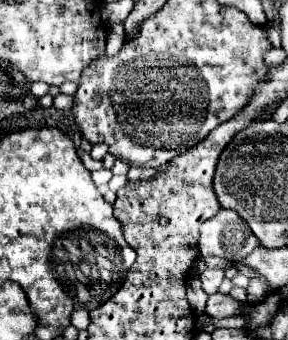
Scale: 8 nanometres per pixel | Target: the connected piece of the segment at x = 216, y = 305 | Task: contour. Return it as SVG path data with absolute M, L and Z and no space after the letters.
M217 292L209 297L206 302L206 314L210 318L228 318L240 314L240 302L236 302L229 295Z

